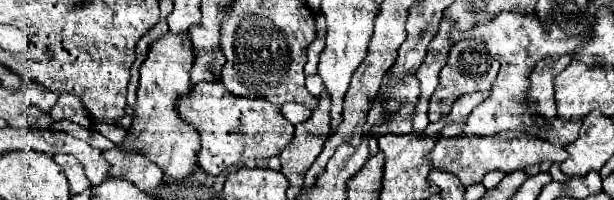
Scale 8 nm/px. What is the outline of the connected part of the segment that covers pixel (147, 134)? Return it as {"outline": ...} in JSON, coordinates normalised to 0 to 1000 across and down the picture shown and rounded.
{"outline":[[[274,160],[267,190],[248,210],[238,300],[228,330],[228,430],[221,500],[221,580],[212,640],[208,690],[202,700],[205,750],[231,750],[238,780],[257,820],[270,870],[287,900],[303,890],[316,820],[319,770],[326,750],[322,660],[306,630],[287,560],[287,500],[309,450],[309,340],[316,310],[316,240],[306,170],[280,170]]]}

